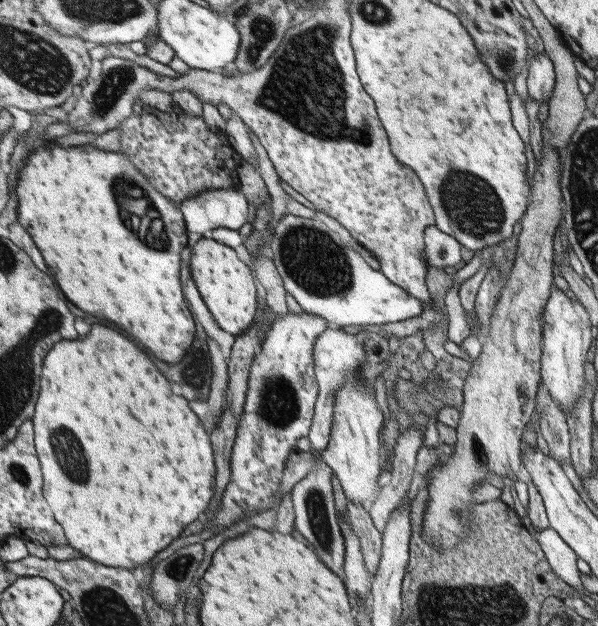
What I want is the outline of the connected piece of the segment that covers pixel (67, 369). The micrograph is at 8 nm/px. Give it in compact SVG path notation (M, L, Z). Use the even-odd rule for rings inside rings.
M94 326L90 336L72 340L72 342L58 342L44 362L42 372L42 390L38 400L38 410L34 416L34 430L36 430L36 446L38 456L42 458L42 472L44 472L44 496L50 502L54 517L62 524L70 546L88 556L89 559L102 562L106 566L122 567L134 570L148 565L150 560L170 544L180 530L196 520L200 512L204 512L208 500L212 498L212 480L214 480L214 464L212 464L212 450L208 444L208 436L198 422L198 418L188 408L182 396L174 396L170 392L170 384L164 380L156 364L148 358L148 354L138 348L132 340L122 336L120 332L108 326Z

